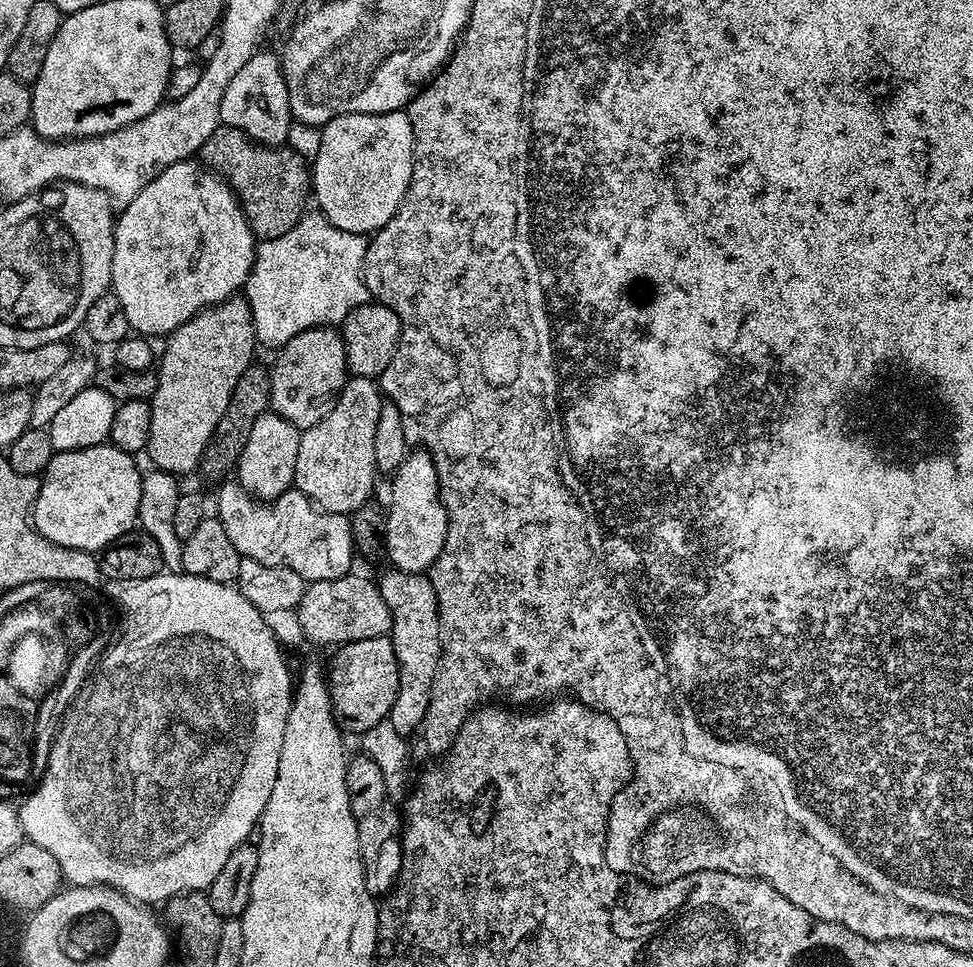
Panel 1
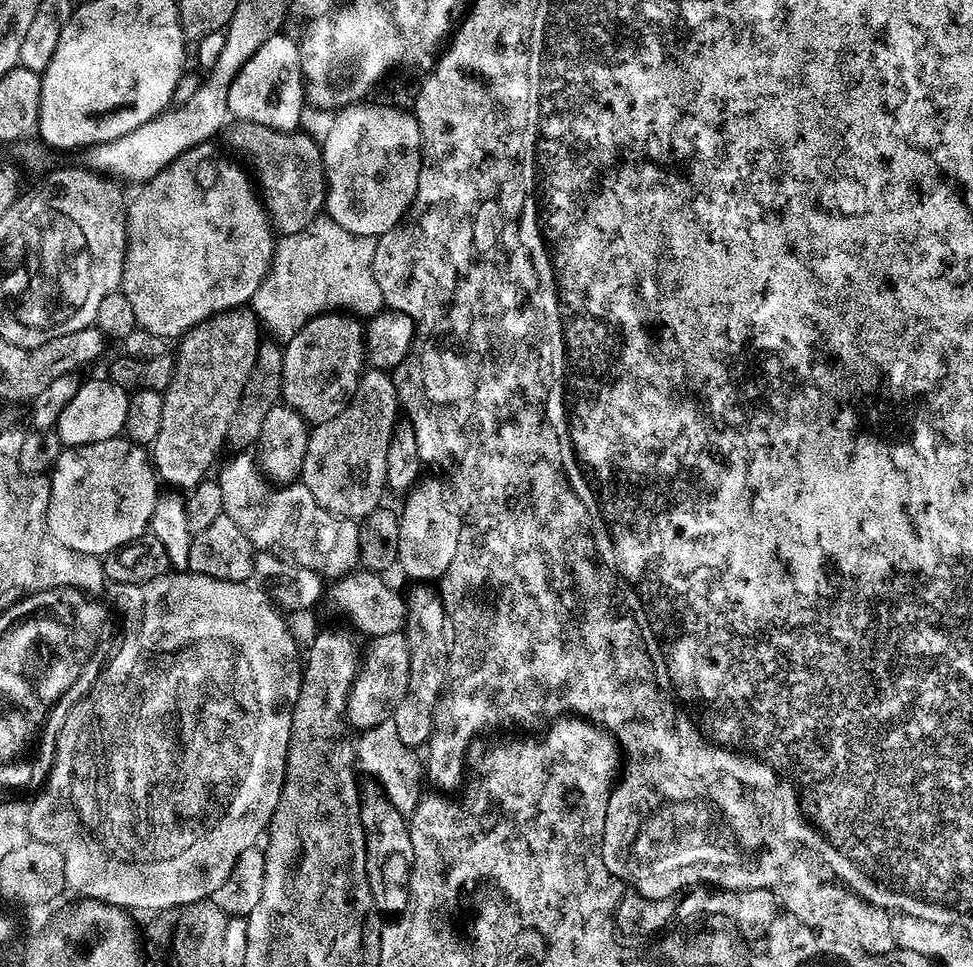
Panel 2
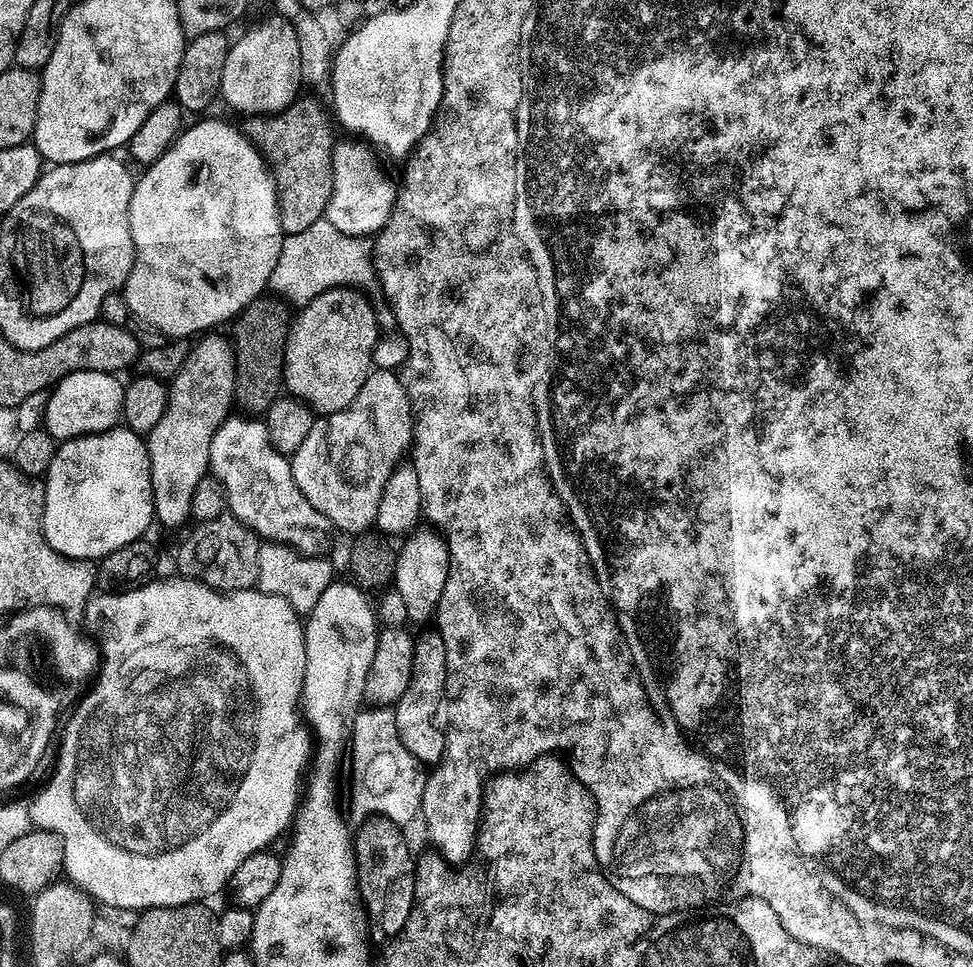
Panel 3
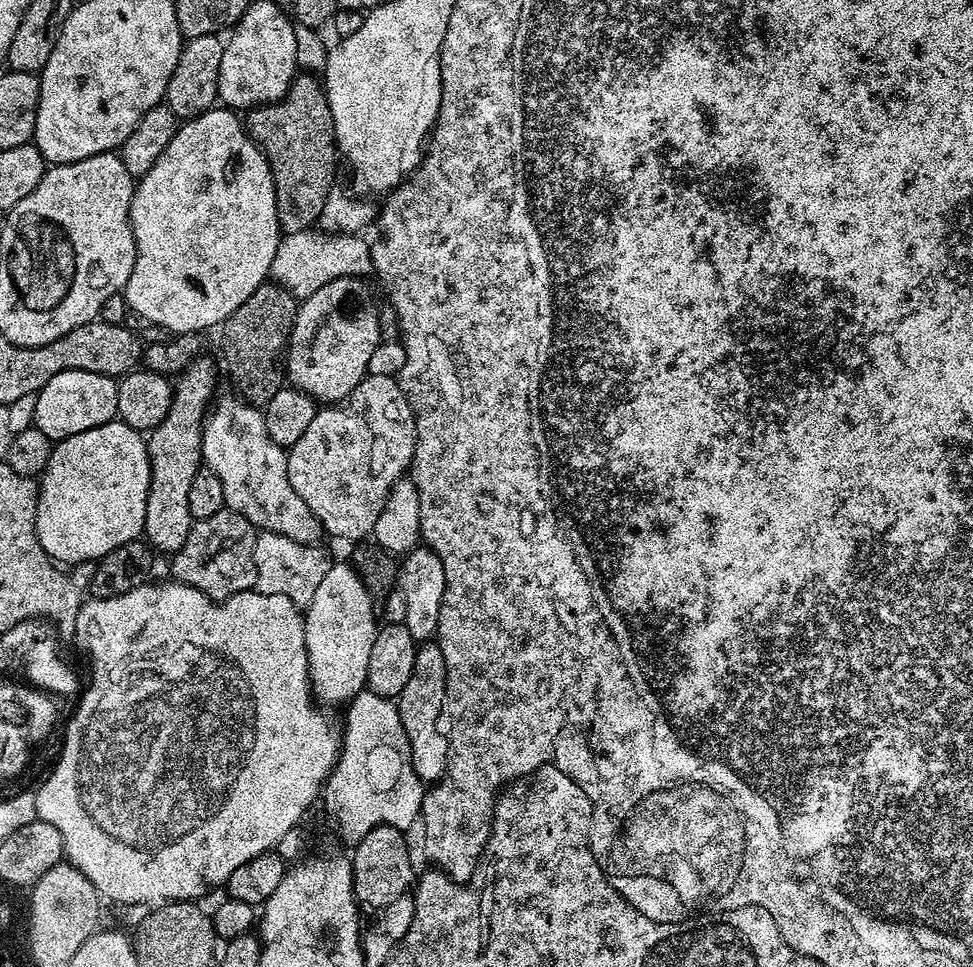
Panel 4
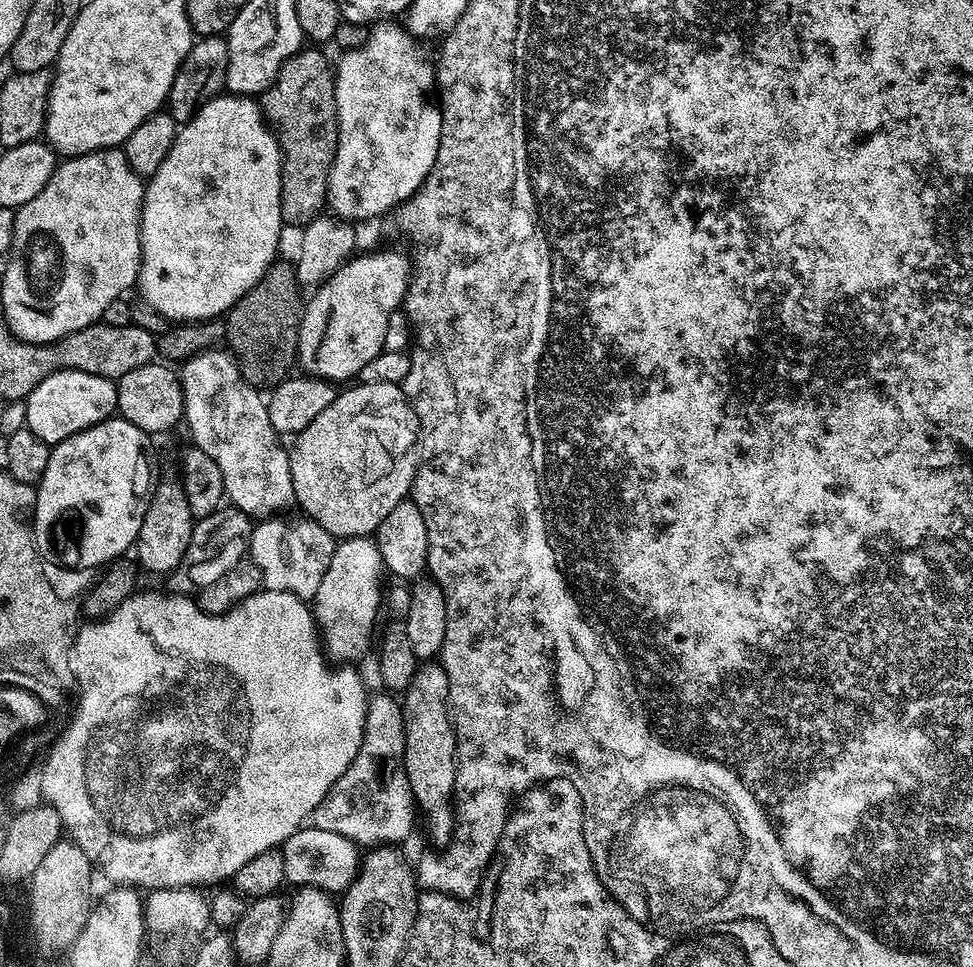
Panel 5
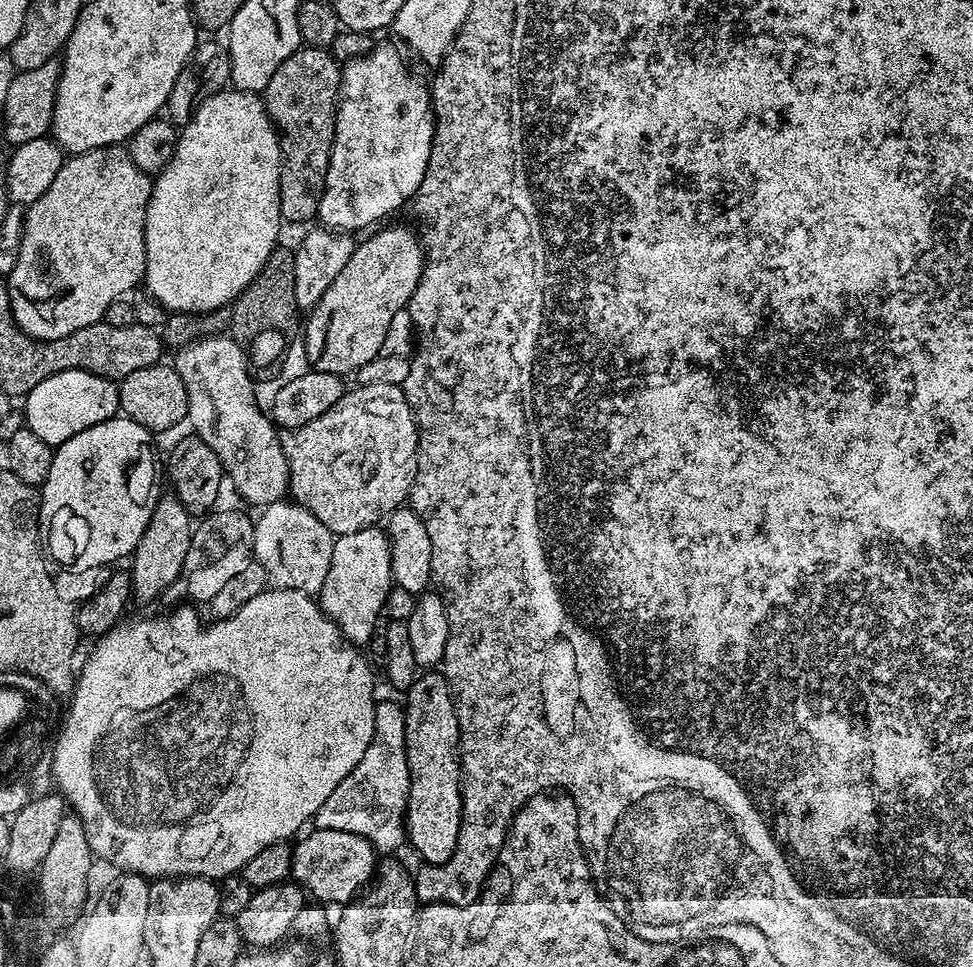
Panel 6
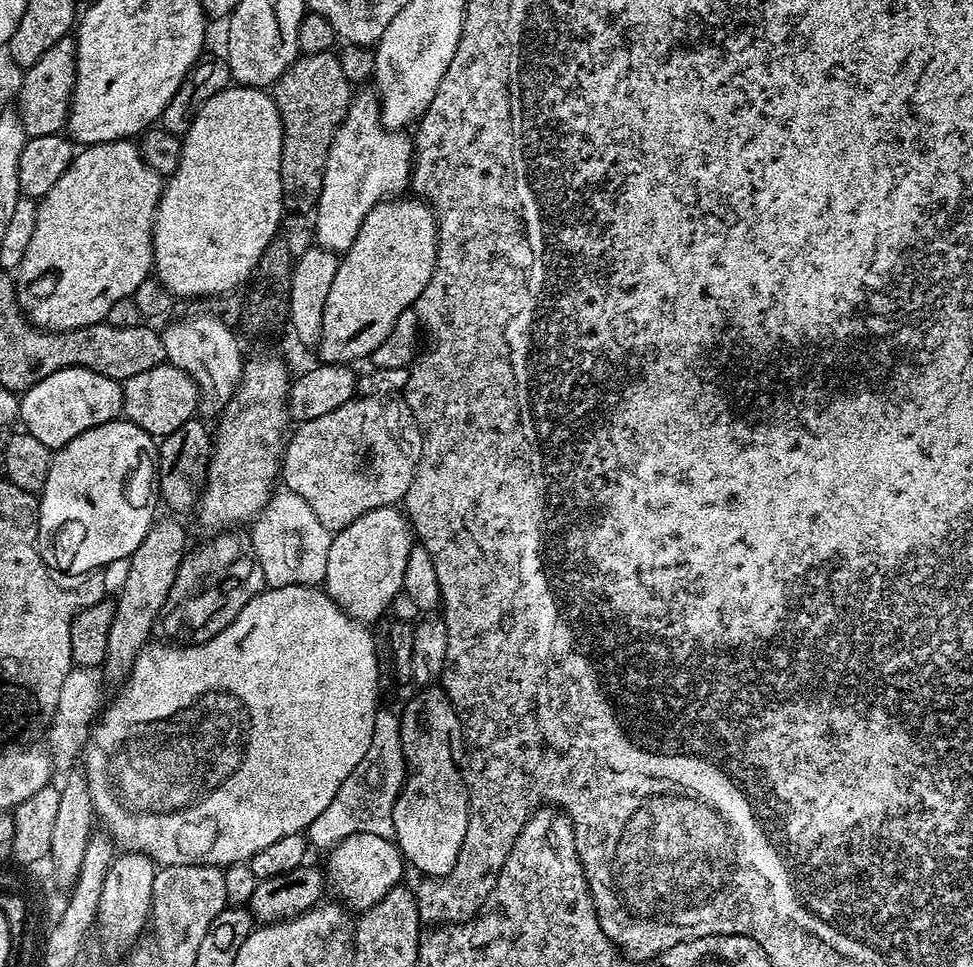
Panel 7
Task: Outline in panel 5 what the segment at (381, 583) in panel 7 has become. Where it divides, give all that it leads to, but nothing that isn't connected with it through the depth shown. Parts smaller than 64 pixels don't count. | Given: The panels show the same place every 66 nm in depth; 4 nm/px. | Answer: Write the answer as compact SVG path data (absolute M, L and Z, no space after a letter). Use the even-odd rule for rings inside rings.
M349 537L343 539L334 552L327 567L325 577L312 601L313 619L316 622L319 639L322 641L323 651L327 659L344 660L340 662L354 662L364 656L368 643L372 640L372 627L376 624L378 608L380 606L380 572L383 571L381 554L375 543L367 537Z

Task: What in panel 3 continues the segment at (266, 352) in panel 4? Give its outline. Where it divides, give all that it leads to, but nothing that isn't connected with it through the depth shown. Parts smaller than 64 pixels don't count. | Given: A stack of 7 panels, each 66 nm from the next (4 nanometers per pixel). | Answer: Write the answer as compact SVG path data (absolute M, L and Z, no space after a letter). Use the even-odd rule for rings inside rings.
M257 298L248 303L231 325L236 350L234 404L241 413L252 418L263 417L269 406L280 399L284 388L284 351L288 341L290 312L288 316L289 309L279 299L264 299Z

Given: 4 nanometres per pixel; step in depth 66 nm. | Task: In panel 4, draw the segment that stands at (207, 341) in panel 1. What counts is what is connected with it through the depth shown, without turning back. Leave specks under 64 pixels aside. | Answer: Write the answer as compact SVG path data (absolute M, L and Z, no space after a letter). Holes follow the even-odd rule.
M201 354L179 373L172 389L170 410L147 437L152 481L143 535L157 553L174 554L182 542L186 542L186 534L190 534L192 529L194 521L190 514L190 486L194 486L194 478L202 471L204 426L210 416L208 403L212 395L214 400L217 395L215 392L216 364L208 354Z

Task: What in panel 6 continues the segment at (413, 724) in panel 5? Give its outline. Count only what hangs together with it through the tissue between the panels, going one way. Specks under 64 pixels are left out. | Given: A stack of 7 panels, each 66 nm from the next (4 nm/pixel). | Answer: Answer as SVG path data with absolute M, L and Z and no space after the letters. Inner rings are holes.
M424 670L406 690L408 696L402 700L404 710L404 733L406 734L406 762L410 774L408 787L408 808L404 811L406 840L416 847L424 864L444 864L454 854L454 846L460 833L462 818L462 760L458 753L462 748L462 733L458 726L456 707L452 691L443 671Z

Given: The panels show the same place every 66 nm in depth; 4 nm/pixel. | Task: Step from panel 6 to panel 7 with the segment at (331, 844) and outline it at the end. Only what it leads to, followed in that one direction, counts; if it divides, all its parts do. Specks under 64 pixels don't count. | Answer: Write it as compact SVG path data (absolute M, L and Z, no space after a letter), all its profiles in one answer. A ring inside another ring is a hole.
M352 834L346 839L329 849L328 860L324 865L324 873L329 889L339 895L337 896L345 905L354 912L361 912L376 905L390 892L392 888L399 887L399 884L406 869L406 861L399 848L389 837L378 834Z

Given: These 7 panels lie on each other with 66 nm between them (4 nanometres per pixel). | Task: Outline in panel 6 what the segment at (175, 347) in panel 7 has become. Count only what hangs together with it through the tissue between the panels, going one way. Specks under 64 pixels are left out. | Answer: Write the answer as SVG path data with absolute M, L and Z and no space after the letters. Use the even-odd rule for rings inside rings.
M202 335L184 344L175 354L174 367L188 391L187 423L192 423L191 431L200 437L214 454L218 454L227 479L232 480L236 492L248 504L267 506L277 504L289 495L288 491L288 454L285 445L280 445L278 429L272 422L267 411L260 409L256 401L256 392L252 389L250 373L250 360L245 349L231 335Z

